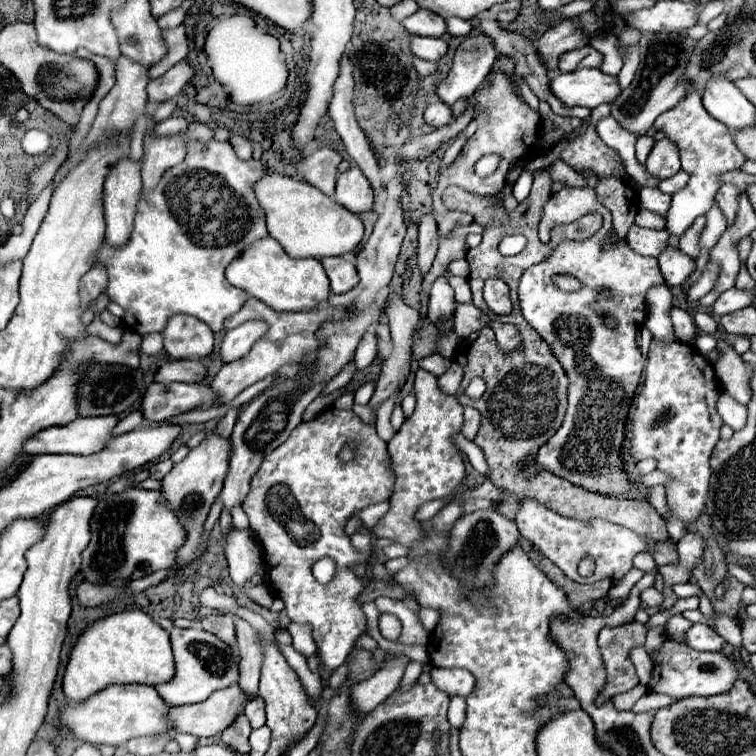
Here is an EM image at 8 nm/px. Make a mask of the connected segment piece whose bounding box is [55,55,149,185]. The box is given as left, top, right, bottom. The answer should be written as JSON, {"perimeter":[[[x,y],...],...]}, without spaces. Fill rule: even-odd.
{"perimeter":[[[121,55],[119,61],[115,63],[115,71],[117,71],[117,81],[115,81],[115,85],[113,85],[113,89],[111,89],[111,91],[103,97],[103,101],[99,103],[99,113],[97,113],[97,119],[93,121],[93,127],[91,127],[87,139],[85,139],[83,145],[79,147],[77,155],[55,175],[55,185],[61,183],[61,179],[85,157],[85,151],[87,151],[89,147],[97,145],[97,141],[101,141],[107,131],[113,129],[113,131],[127,133],[127,131],[135,125],[135,121],[145,113],[145,105],[147,105],[147,91],[145,91],[145,87],[147,87],[147,83],[149,83],[149,75],[147,75],[147,73],[149,73],[149,65],[135,65],[135,61],[127,61],[127,57]]]}

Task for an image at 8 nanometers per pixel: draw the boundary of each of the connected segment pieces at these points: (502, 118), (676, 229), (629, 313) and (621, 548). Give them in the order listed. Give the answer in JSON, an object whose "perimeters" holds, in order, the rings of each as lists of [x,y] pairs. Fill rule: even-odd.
{"perimeters":[[[[495,73],[491,85],[479,93],[477,101],[479,101],[479,107],[481,107],[479,113],[477,113],[477,117],[475,117],[479,121],[479,129],[475,131],[473,137],[467,139],[467,143],[461,149],[461,153],[457,155],[457,159],[439,173],[439,183],[437,183],[437,189],[433,191],[433,217],[437,221],[441,237],[447,237],[447,233],[451,233],[457,225],[467,225],[467,223],[473,221],[469,213],[447,211],[447,207],[441,201],[441,193],[443,193],[445,187],[457,185],[457,187],[461,187],[461,189],[465,189],[467,193],[473,193],[473,195],[495,195],[495,193],[499,193],[503,189],[503,185],[505,185],[505,177],[507,177],[509,167],[513,163],[517,163],[519,159],[527,161],[527,159],[531,159],[531,155],[539,155],[541,141],[543,141],[543,135],[545,135],[541,113],[535,111],[535,109],[531,109],[513,91],[511,81],[509,81],[507,75]],[[489,153],[501,155],[501,161],[499,161],[499,165],[497,165],[497,169],[495,169],[493,175],[479,177],[475,173],[475,163],[483,155],[489,155]]],[[[689,93],[683,97],[677,107],[665,111],[653,125],[655,129],[663,131],[667,137],[671,137],[681,153],[681,165],[691,175],[685,189],[671,195],[671,207],[667,211],[667,225],[669,231],[669,245],[679,249],[679,237],[685,233],[685,229],[691,227],[695,217],[705,215],[712,207],[713,201],[719,187],[721,187],[721,175],[733,169],[739,169],[739,165],[745,163],[745,155],[735,147],[733,135],[729,129],[715,121],[701,103],[701,93]]],[[[563,187],[549,199],[539,223],[539,239],[547,243],[553,225],[573,222],[590,212],[601,213],[603,227],[583,243],[561,243],[549,259],[527,269],[519,283],[519,303],[525,321],[539,331],[569,377],[569,407],[565,421],[539,449],[537,465],[593,493],[629,497],[631,485],[623,473],[619,449],[625,437],[627,413],[645,367],[645,357],[637,349],[635,333],[645,323],[647,289],[664,283],[664,279],[657,259],[631,251],[627,241],[617,241],[611,249],[601,249],[601,241],[613,225],[609,209],[597,201],[591,187]],[[557,273],[571,273],[583,283],[583,289],[573,293],[561,291],[553,283]],[[601,289],[607,289],[609,295],[601,295]],[[605,315],[617,319],[615,329],[601,323],[601,317]]],[[[523,501],[521,509],[517,513],[517,519],[515,519],[519,533],[523,537],[527,537],[533,545],[537,545],[549,561],[553,561],[571,581],[577,581],[577,583],[595,583],[603,577],[621,579],[633,567],[633,557],[639,551],[649,551],[659,567],[661,565],[675,565],[679,559],[675,541],[671,541],[671,539],[665,539],[665,541],[655,543],[655,545],[651,545],[651,543],[647,545],[641,537],[637,537],[637,533],[633,533],[627,527],[612,524],[601,518],[583,522],[569,519],[569,517],[561,517],[561,515],[549,511],[547,507],[539,505],[535,501]],[[585,553],[595,559],[597,567],[589,577],[579,577],[577,575],[577,563]]]]}

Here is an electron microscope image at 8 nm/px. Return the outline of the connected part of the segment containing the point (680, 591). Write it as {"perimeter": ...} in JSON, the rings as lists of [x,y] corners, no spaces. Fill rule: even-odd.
{"perimeter":[[[677,583],[675,587],[673,587],[673,591],[679,595],[679,597],[691,597],[691,595],[703,595],[703,589],[699,587],[699,585],[695,585],[695,583]]]}

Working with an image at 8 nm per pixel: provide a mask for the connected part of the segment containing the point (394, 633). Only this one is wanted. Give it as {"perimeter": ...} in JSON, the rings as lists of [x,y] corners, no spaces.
{"perimeter":[[[381,615],[379,617],[379,631],[381,631],[381,635],[385,637],[385,639],[389,639],[389,641],[397,641],[397,637],[401,635],[402,624],[395,615]]]}

